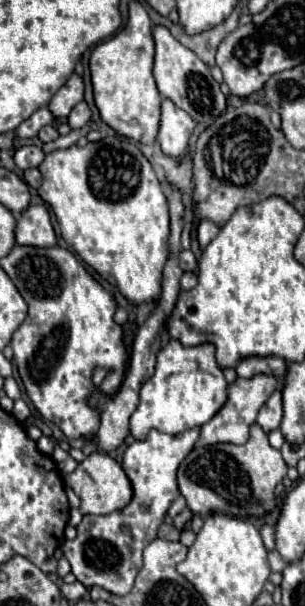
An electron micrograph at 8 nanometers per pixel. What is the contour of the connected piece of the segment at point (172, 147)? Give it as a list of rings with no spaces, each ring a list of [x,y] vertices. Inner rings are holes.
[[[163,99],[161,103],[161,125],[159,125],[159,143],[163,153],[167,155],[183,155],[187,151],[189,137],[195,129],[195,121],[187,111],[175,107],[171,99]]]

